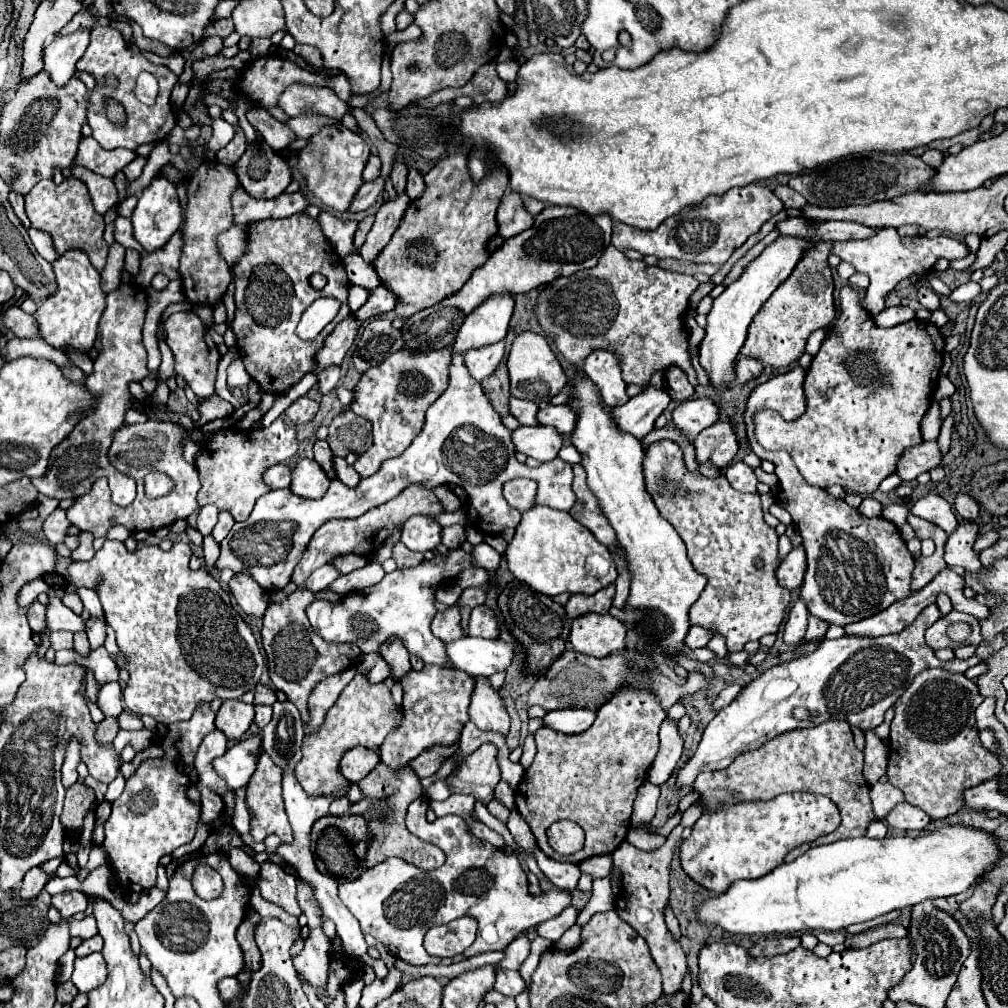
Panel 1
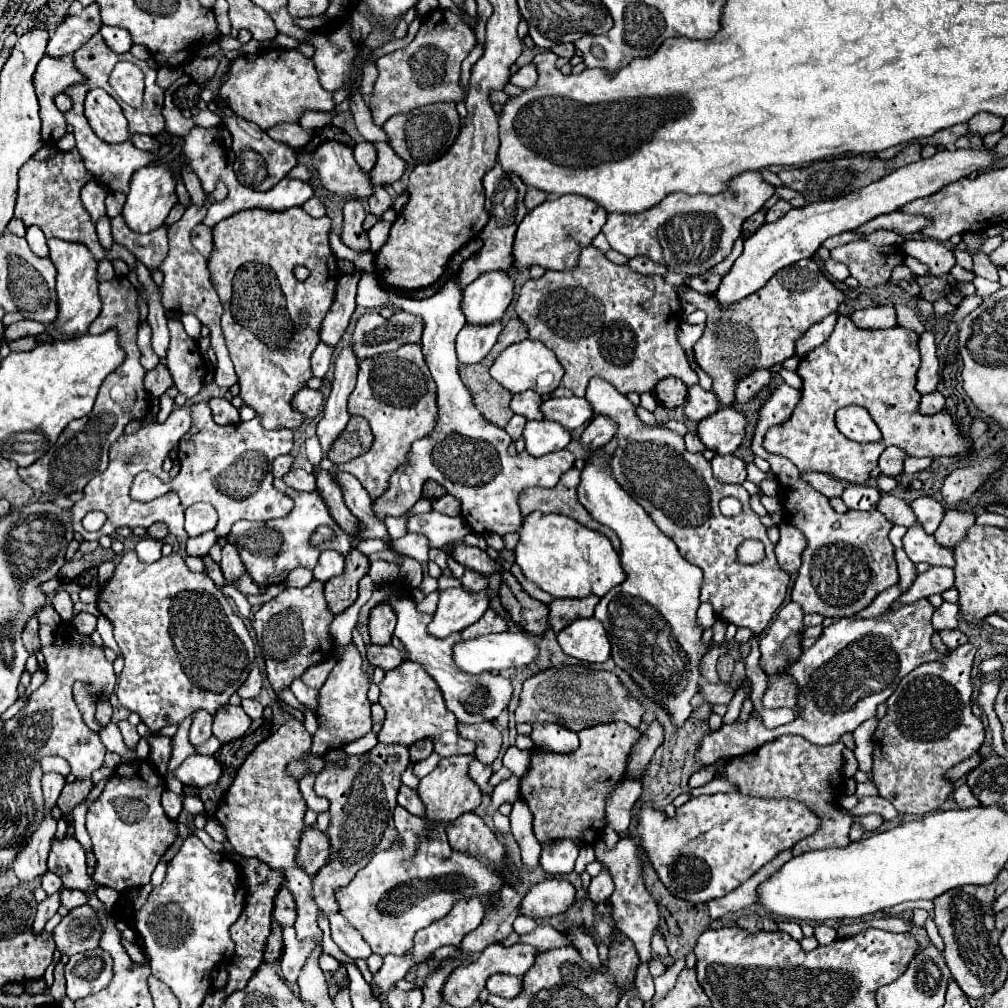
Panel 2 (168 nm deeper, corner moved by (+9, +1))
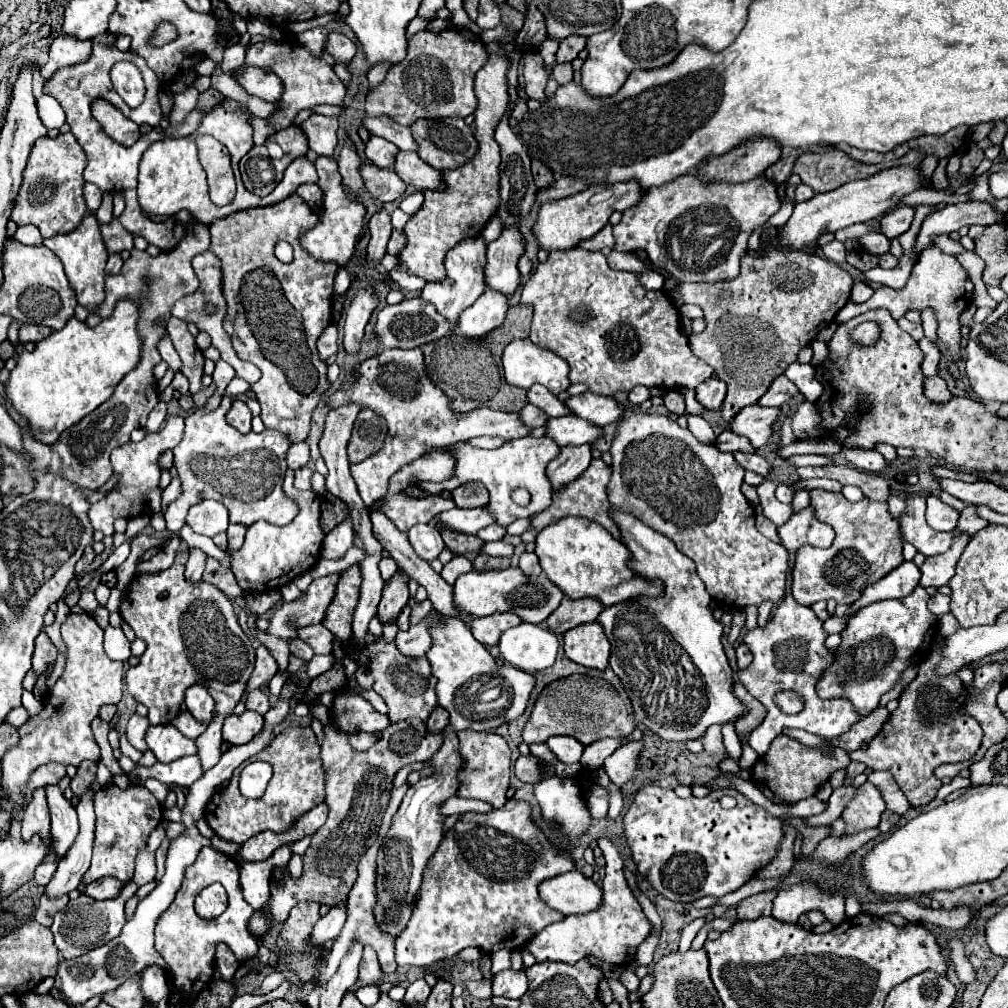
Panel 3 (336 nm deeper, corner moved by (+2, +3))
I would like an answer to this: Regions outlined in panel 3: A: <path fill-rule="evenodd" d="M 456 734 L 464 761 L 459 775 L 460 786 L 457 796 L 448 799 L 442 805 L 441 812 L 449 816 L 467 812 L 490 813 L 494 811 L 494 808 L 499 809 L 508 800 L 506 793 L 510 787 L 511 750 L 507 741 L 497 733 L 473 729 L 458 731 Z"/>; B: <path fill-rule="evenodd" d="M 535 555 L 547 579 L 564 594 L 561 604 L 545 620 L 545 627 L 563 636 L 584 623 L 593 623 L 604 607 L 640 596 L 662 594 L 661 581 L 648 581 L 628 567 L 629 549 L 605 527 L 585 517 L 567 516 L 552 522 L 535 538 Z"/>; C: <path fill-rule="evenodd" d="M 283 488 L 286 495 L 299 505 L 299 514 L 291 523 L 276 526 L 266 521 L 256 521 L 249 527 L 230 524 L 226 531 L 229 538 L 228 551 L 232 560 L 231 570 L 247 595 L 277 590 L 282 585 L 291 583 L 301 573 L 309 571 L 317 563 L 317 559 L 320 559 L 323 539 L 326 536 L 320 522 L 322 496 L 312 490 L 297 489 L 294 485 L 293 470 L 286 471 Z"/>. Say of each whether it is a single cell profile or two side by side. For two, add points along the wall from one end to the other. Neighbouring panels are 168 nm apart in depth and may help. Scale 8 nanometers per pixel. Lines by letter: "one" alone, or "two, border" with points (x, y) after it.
A: two, border (457, 796), (480, 799), (494, 807)
B: two, border (564, 596), (573, 598), (594, 596), (604, 606)
C: two, border (247, 527), (240, 548), (230, 552)

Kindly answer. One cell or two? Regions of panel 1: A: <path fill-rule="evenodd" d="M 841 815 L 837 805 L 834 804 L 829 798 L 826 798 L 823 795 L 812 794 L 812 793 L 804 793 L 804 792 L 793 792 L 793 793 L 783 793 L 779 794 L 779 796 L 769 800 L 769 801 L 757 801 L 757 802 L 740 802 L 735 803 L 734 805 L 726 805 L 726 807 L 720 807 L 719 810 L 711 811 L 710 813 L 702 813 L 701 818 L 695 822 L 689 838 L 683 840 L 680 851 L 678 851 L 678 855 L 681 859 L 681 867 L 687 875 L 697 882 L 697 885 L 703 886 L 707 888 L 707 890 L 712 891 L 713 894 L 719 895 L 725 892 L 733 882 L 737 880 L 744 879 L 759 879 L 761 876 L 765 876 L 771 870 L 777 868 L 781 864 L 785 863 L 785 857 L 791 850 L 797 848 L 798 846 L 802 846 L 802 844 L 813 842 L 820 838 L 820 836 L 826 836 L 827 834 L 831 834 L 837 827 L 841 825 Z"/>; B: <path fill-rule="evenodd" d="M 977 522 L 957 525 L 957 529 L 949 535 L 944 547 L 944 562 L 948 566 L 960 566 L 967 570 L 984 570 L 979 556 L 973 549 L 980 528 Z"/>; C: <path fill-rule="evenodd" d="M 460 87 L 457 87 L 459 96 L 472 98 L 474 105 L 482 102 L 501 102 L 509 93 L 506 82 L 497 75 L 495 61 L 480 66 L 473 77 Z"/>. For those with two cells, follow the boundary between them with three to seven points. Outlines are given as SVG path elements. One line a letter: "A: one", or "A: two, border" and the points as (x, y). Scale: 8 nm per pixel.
A: one
B: one
C: one

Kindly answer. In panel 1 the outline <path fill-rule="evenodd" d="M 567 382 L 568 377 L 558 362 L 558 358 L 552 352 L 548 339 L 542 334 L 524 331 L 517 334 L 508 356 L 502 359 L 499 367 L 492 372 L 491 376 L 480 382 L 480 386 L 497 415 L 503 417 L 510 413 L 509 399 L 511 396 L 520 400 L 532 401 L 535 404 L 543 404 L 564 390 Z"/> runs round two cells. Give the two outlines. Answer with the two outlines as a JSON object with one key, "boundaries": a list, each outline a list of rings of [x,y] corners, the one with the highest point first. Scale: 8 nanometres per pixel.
{"boundaries":[[[[524,331],[517,334],[506,359],[510,378],[510,394],[520,400],[543,404],[565,389],[568,377],[563,371],[558,358],[552,352],[548,339],[542,334]]],[[[505,358],[502,359],[499,367],[495,372],[492,372],[491,376],[480,382],[480,386],[482,386],[484,394],[486,394],[497,415],[503,417],[510,413],[509,399],[512,394],[510,394],[510,378]]]]}

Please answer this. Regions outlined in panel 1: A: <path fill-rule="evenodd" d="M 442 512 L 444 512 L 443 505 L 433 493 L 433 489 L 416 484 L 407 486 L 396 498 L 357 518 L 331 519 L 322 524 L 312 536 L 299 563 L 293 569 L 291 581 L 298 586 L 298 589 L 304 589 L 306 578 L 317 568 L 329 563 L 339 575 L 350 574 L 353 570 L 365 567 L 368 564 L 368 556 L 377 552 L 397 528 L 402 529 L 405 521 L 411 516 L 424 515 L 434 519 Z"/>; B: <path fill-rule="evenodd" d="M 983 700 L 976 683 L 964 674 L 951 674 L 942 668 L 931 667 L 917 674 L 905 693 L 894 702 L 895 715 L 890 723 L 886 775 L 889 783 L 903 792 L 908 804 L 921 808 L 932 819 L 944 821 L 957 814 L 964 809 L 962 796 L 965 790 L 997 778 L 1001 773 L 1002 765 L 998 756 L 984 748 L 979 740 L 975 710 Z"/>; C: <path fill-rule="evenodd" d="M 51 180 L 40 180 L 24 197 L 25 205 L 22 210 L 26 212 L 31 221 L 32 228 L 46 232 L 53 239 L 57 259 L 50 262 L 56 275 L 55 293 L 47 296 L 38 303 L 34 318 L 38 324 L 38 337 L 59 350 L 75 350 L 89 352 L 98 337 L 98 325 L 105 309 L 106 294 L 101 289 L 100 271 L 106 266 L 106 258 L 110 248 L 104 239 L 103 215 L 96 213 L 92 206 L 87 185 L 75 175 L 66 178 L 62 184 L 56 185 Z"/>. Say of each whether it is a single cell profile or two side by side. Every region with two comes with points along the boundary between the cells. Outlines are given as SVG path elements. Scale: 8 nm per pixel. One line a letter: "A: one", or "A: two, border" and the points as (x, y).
A: two, border (366, 559), (360, 555), (349, 553), (336, 556), (329, 562)
B: one
C: two, border (57, 257), (68, 249), (77, 248), (86, 253), (89, 261), (99, 271)

